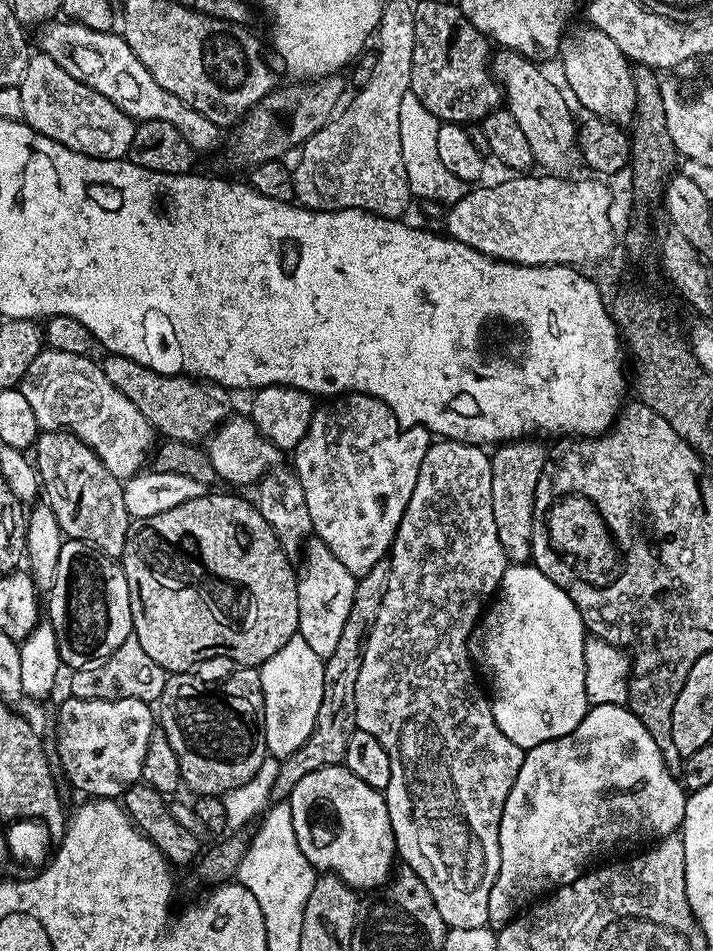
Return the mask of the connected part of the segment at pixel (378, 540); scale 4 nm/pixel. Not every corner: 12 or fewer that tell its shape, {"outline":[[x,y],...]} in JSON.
{"outline":[[376,396],[315,409],[290,464],[354,577],[389,555],[429,447]]}

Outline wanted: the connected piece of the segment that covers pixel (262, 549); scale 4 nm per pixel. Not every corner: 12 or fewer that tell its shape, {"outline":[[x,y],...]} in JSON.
{"outline":[[205,494],[140,521],[256,592],[233,665],[297,635],[297,569],[251,499]]}

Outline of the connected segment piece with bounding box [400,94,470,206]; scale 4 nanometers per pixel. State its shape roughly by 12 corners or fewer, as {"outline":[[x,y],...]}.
{"outline":[[414,95],[400,107],[408,192],[451,206],[469,192],[438,150],[442,121]]}

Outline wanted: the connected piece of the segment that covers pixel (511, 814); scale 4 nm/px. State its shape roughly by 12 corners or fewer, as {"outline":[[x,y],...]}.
{"outline":[[627,706],[524,752],[487,927],[604,848],[673,835],[683,783]]}

